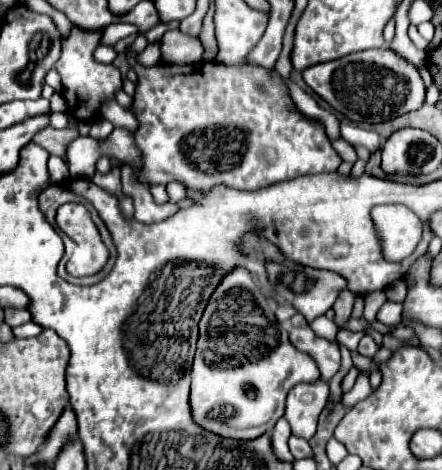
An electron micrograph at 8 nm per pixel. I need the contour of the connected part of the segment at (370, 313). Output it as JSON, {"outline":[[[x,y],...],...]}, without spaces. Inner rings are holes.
{"outline":[[[378,290],[374,294],[366,294],[364,296],[364,320],[376,322],[376,314],[384,302],[386,302],[386,294],[382,290]]]}

